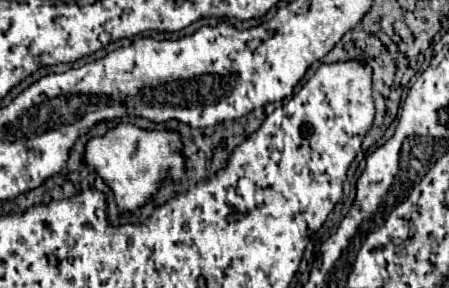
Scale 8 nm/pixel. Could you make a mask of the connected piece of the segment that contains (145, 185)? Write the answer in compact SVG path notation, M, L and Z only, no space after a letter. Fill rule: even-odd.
M121 123L105 137L95 137L85 149L85 161L91 165L99 177L103 177L115 193L117 207L121 211L135 211L147 197L157 191L161 179L169 177L173 181L181 179L185 173L185 159L181 155L179 133L169 131L143 131L135 125Z

